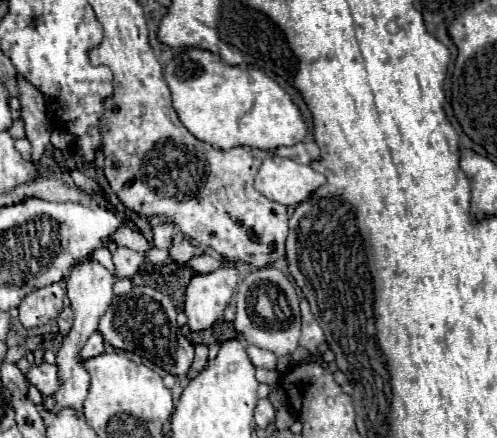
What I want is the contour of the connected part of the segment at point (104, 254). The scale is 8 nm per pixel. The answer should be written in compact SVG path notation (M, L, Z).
M96 248L92 254L88 254L84 260L96 260L100 262L104 268L108 268L110 272L114 272L114 264L112 264L112 256L108 248Z

